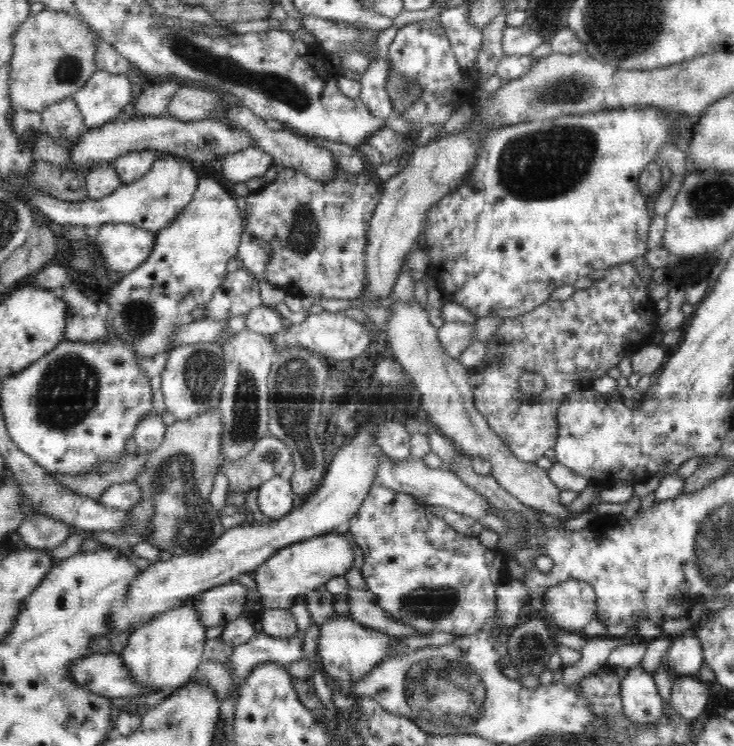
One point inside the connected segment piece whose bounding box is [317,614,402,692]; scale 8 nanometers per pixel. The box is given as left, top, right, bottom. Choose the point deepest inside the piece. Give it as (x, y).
(348, 650)

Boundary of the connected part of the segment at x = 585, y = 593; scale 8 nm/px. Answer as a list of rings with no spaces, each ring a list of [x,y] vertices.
[[[571,579],[551,586],[543,594],[543,602],[545,614],[567,632],[581,632],[596,617],[596,593],[586,581]]]

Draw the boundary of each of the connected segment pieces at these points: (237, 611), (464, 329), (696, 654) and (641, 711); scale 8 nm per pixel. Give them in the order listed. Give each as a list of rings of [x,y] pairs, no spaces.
[[[229,582],[209,588],[193,598],[194,609],[200,615],[202,625],[226,625],[246,611],[248,590],[240,582]]]
[[[460,320],[445,322],[438,329],[438,340],[446,353],[457,359],[460,353],[476,340],[474,330],[476,330],[474,323],[460,322]]]
[[[688,632],[674,637],[670,643],[665,652],[668,659],[666,669],[683,676],[695,676],[705,663],[700,639],[693,632]]]
[[[641,665],[629,669],[621,680],[620,692],[624,717],[639,729],[658,724],[662,720],[665,703],[653,675]]]

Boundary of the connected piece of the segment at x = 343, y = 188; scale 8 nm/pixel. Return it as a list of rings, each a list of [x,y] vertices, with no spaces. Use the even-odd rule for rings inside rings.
[[[292,167],[279,168],[274,182],[268,183],[255,194],[245,197],[246,225],[251,238],[259,236],[268,241],[273,255],[261,279],[278,285],[284,292],[298,296],[341,298],[354,300],[366,289],[366,245],[371,216],[381,199],[378,186],[370,174],[349,174],[336,168],[336,176],[330,182],[320,182]]]

